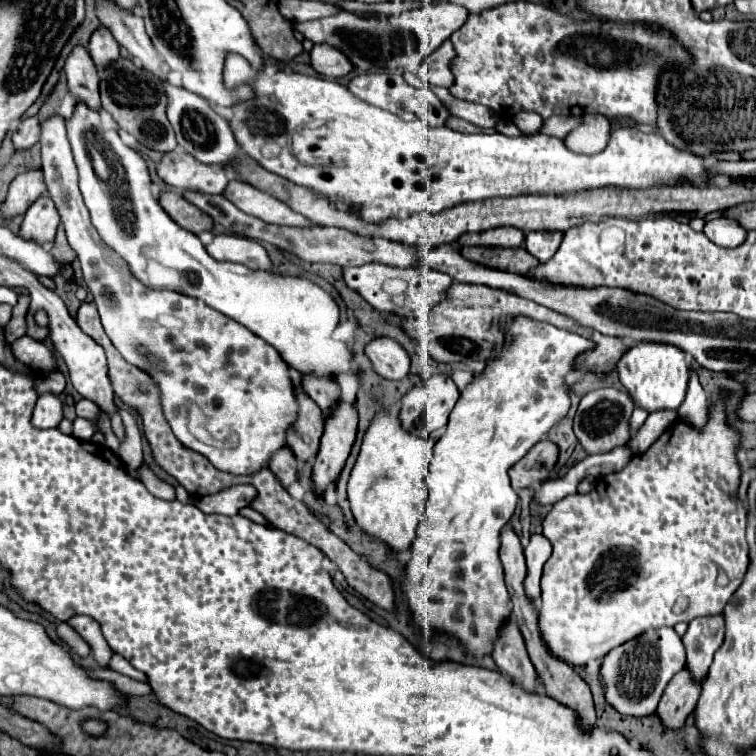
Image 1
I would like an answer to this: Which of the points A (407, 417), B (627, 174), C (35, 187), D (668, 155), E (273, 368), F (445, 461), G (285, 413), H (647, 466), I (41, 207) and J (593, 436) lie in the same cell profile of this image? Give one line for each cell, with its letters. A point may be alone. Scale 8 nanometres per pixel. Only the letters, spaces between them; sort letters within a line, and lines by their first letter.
A
B D
C
E G
F
H
I
J

